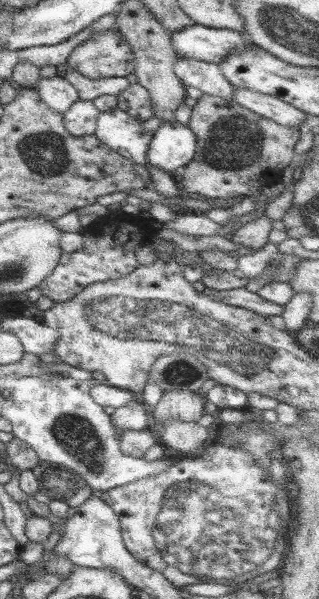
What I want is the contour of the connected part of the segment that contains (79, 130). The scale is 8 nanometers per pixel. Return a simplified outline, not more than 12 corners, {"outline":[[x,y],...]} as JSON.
{"outline":[[76,100],[63,113],[74,137],[92,136],[99,111]]}

